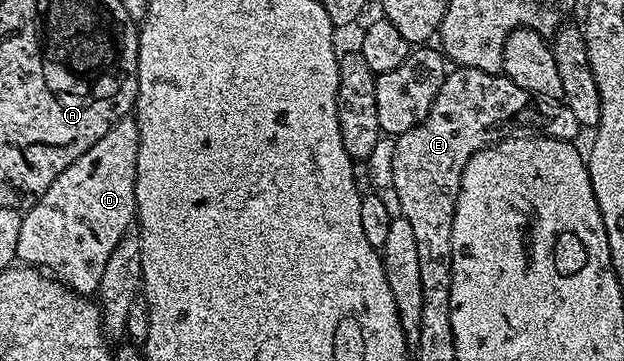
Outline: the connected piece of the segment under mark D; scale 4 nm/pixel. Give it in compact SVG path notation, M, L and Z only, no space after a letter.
M134 119L118 120L92 148L85 150L77 162L73 162L45 190L40 200L35 201L22 213L21 234L17 238L17 257L24 265L46 270L54 279L67 285L80 296L90 297L98 293L101 274L105 274L105 262L121 238L128 235L135 220L135 179L137 178L137 150L139 130Z

